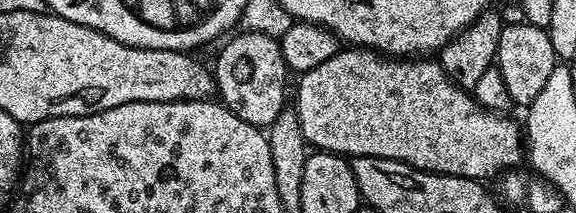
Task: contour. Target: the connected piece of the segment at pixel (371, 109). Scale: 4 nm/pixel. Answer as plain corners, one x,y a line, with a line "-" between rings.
340,49
337,50
334,57
330,57
330,61
322,61
322,65
318,65
314,69
303,72
299,76
300,84
295,84
294,95
296,91
296,104
294,104
294,110
296,116
298,117
298,125
302,125
302,133
304,134
304,141
308,144
309,148
315,149
317,151
330,151
334,155
343,155
345,157
355,157
357,155
365,155
366,157
386,157
387,159
393,159
394,161
402,161
403,163
408,163
412,167
418,168
419,171
433,171
434,173
446,173
447,175
457,175
458,177
470,177
471,179
479,179
481,181
489,181
488,179
495,180
497,177
503,176
505,173
511,172
513,169
519,168
516,167
522,163
522,156
526,151
526,143
522,138
522,127
515,123
514,120
508,119
512,117
505,117
503,114
497,113
495,111
488,111
482,105
478,105
475,95
469,93
467,90
464,90
458,86
454,80
448,76
445,71
442,69
442,65
435,58
432,57
389,57
386,55
381,55
379,51
373,51
371,49

